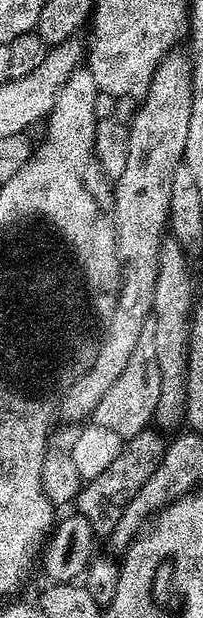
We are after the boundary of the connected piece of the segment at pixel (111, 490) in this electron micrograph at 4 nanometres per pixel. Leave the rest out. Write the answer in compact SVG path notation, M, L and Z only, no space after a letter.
M149 426L141 430L141 434L126 437L116 460L103 473L97 474L97 478L86 481L80 488L73 508L89 522L89 526L93 526L95 537L110 538L113 530L117 530L117 522L121 522L121 514L125 514L125 506L129 506L137 490L141 490L141 486L149 482L153 470L157 470L168 446L168 441L163 440L162 435L164 436L162 431Z

